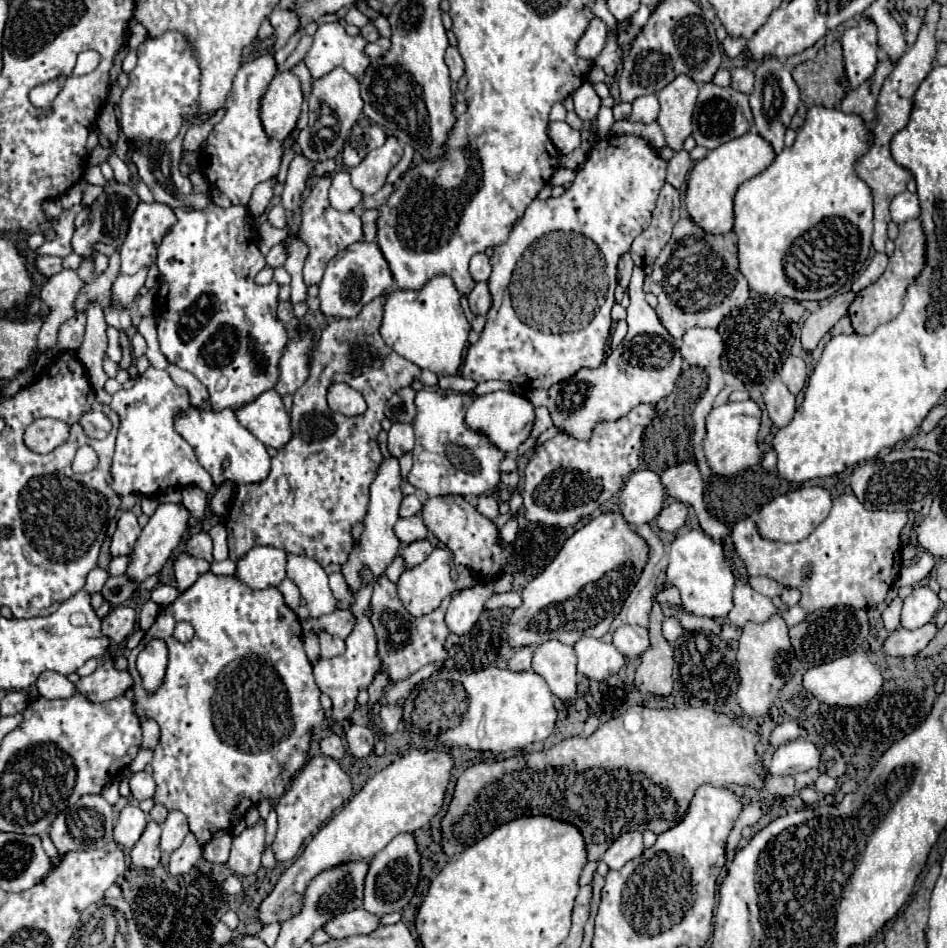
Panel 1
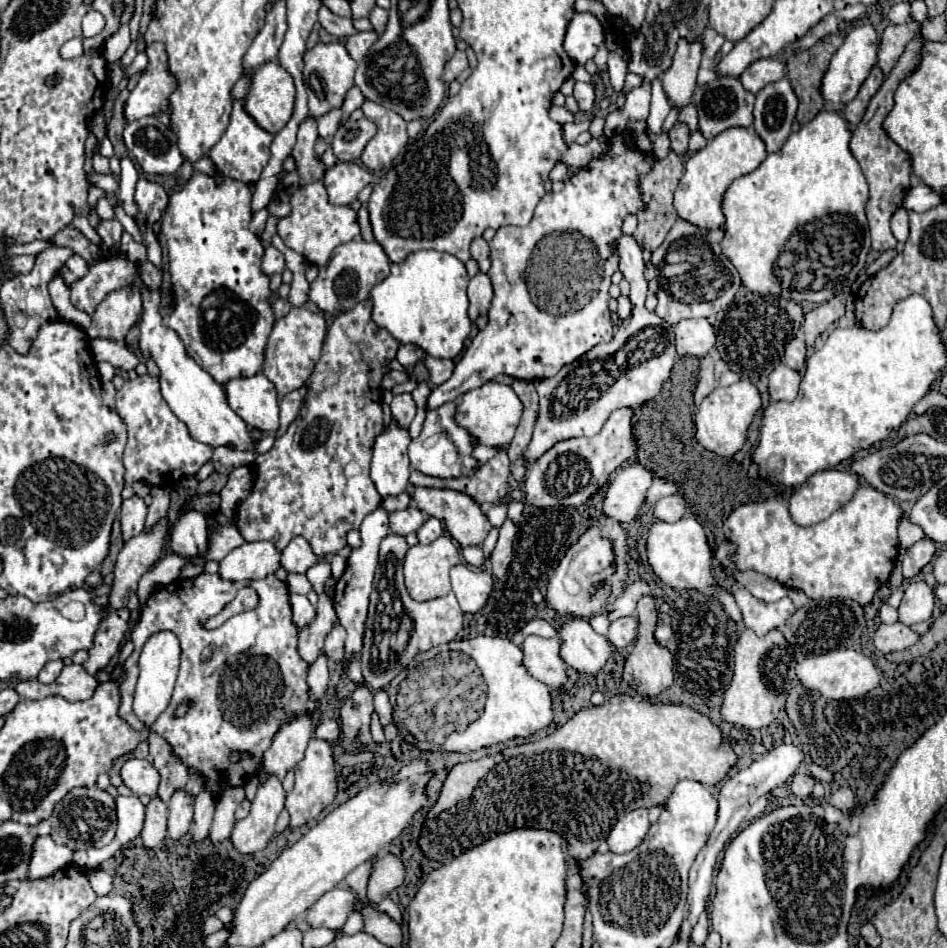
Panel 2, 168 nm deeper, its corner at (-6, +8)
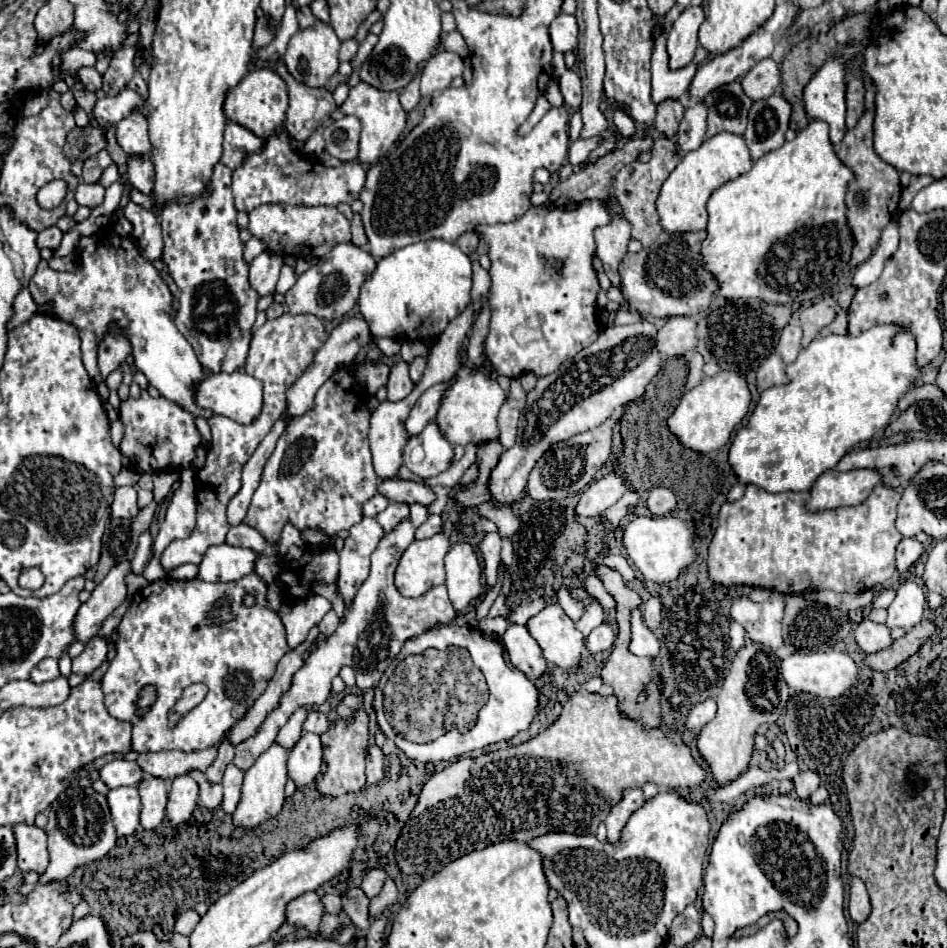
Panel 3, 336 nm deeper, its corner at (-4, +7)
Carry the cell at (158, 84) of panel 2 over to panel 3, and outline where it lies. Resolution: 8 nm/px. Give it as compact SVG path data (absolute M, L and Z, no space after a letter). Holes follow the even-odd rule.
M124 90L116 98L98 98L92 114L98 120L116 124L120 118L126 118L136 106L142 106L142 98L134 90Z

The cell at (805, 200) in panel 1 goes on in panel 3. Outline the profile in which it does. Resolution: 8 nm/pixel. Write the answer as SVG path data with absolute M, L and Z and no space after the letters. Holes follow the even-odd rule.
M814 120L802 132L798 132L798 136L792 142L786 142L778 150L772 150L764 158L756 160L746 174L722 184L720 188L716 188L710 196L710 200L708 200L708 206L706 206L708 226L706 226L706 238L702 240L704 268L718 282L716 296L722 296L722 298L728 298L728 300L760 298L760 300L770 302L770 304L804 304L804 302L814 302L818 296L828 294L838 284L838 280L848 272L846 264L848 264L848 258L852 254L852 232L848 230L846 204L844 204L844 194L846 194L846 186L848 186L850 180L852 180L852 172L840 162L840 158L836 158L834 146L828 138L828 124L820 122L820 120Z

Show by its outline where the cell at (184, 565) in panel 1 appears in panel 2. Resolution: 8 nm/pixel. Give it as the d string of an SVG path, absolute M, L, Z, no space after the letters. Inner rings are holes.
M198 511L184 513L170 533L170 547L180 557L200 557L208 549L206 517Z

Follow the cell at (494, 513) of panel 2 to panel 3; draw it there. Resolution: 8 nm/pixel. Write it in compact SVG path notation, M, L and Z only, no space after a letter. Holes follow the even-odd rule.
M488 532L480 544L483 559L483 574L488 588L494 588L498 580L498 566L500 566L500 536L498 532Z

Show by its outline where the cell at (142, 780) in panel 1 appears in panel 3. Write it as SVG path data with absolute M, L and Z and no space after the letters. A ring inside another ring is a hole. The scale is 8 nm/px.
M112 760L100 768L100 780L108 788L136 786L142 778L144 772L136 766L136 762L128 762L128 760Z

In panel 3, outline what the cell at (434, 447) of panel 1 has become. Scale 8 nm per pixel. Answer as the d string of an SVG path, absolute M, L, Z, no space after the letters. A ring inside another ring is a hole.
M430 422L418 436L410 436L402 462L420 478L430 478L444 472L452 464L454 448L452 444L436 430L436 422Z

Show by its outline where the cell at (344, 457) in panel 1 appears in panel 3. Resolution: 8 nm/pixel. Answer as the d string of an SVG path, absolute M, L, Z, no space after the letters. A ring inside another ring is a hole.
M340 368L316 394L314 408L300 418L294 418L284 434L278 438L276 450L268 458L260 486L256 488L244 522L256 528L268 542L278 542L284 522L292 522L298 530L322 528L328 536L336 536L340 530L350 530L362 520L362 504L378 494L376 474L372 468L372 456L368 448L368 418L370 410L360 404L360 382L352 368Z

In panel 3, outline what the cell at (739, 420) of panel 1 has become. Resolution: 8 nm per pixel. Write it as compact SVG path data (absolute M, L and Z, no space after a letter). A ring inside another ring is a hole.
M726 370L718 372L682 394L674 414L668 418L668 428L686 448L696 452L716 452L730 440L734 426L748 414L750 400L752 398L744 376Z

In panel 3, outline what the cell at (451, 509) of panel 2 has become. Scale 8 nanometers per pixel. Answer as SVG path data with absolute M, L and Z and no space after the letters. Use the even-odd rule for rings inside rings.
M402 478L378 480L378 492L384 494L392 502L404 502L404 504L412 504L412 502L432 504L434 502L434 492L426 484L410 482Z

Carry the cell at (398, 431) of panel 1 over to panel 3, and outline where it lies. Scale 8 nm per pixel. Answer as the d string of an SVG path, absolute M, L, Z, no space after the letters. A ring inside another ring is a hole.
M396 362L390 368L390 376L388 376L388 400L402 400L412 392L414 382L408 376L408 362Z

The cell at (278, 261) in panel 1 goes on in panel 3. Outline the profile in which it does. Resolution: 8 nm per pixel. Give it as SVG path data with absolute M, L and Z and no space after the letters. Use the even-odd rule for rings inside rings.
M264 250L260 256L256 256L250 262L250 284L260 294L272 294L276 290L278 274L282 268L282 256L272 254L270 250Z

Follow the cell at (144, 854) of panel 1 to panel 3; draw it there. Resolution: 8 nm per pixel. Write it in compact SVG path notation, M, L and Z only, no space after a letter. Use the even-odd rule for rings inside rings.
M142 778L138 784L142 810L140 810L140 824L144 830L154 830L166 816L166 802L168 802L168 784L162 778Z

